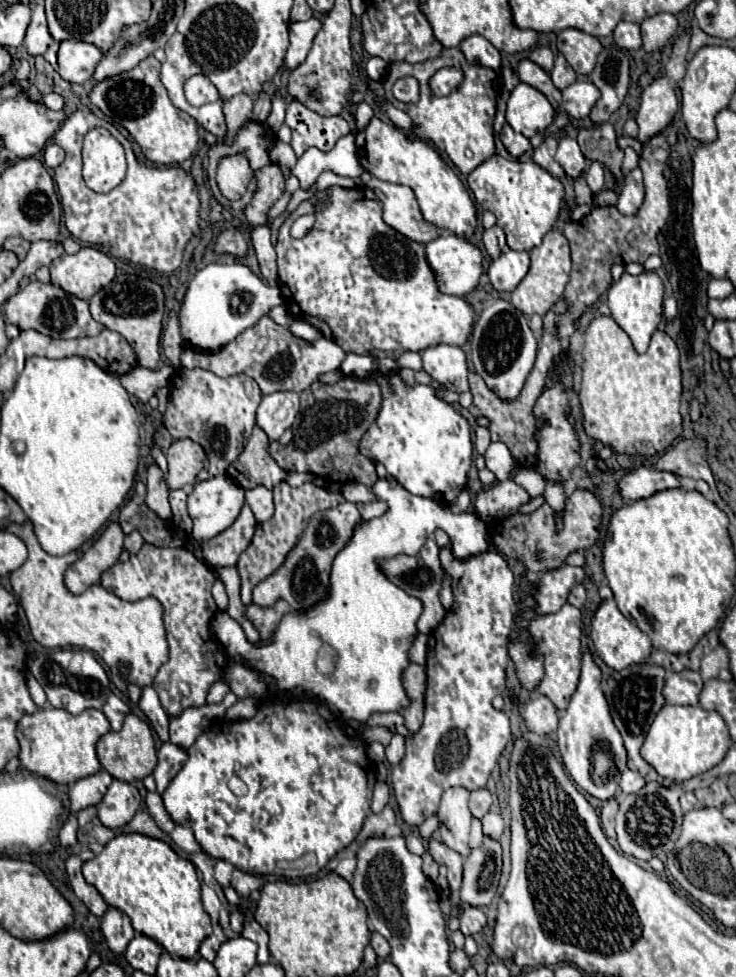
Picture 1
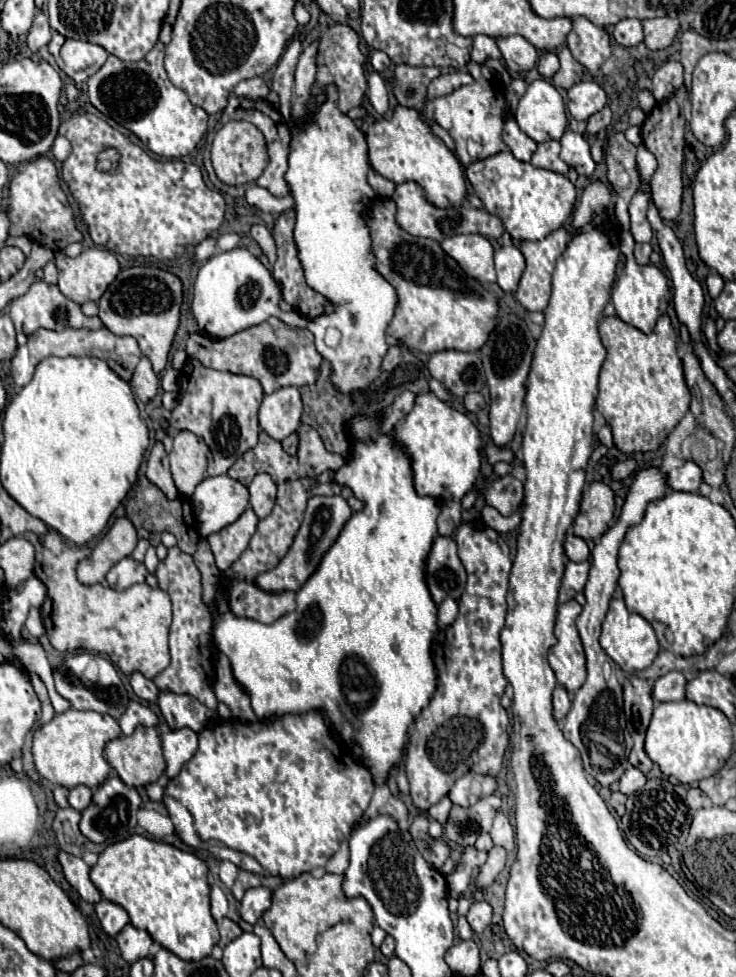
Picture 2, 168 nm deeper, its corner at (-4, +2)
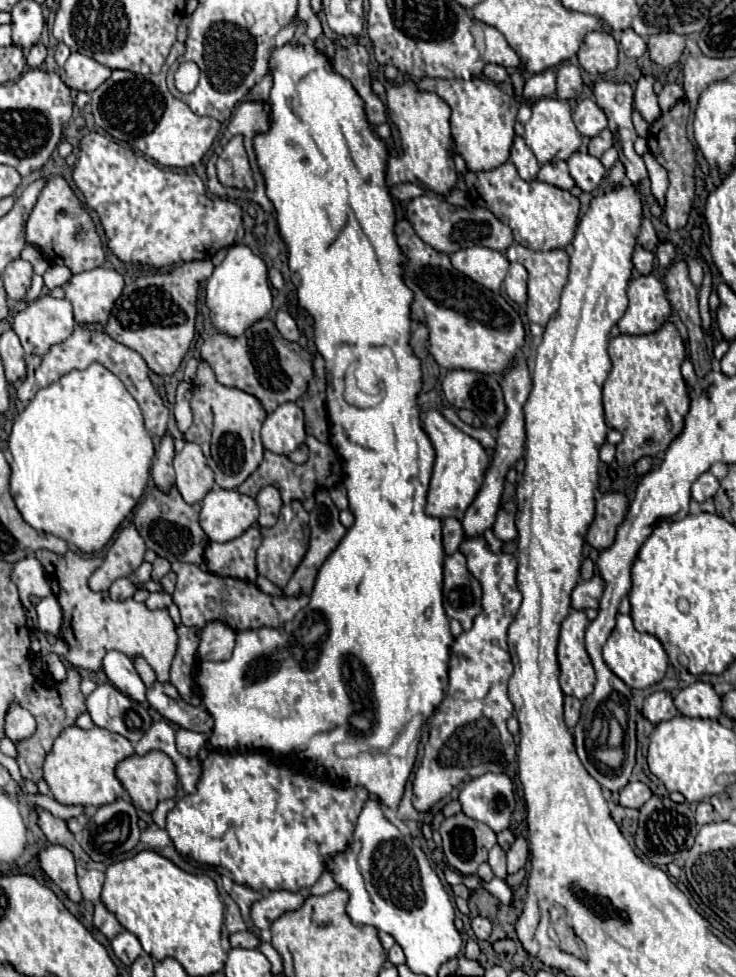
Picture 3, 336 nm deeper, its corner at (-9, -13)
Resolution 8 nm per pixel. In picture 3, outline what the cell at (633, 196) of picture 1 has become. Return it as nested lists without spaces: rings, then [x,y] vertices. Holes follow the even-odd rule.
[[[642,218],[642,226],[640,226],[640,234],[638,234],[638,242],[640,242],[646,250],[650,250],[650,252],[654,252],[656,246],[658,246],[656,230],[654,230],[654,226],[652,226],[652,222],[650,222],[648,218]]]

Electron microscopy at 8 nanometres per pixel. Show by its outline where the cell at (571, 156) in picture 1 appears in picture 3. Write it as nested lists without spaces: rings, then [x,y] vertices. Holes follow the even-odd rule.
[[[574,152],[568,158],[568,168],[576,186],[580,186],[584,192],[594,192],[606,176],[602,162],[588,152]]]

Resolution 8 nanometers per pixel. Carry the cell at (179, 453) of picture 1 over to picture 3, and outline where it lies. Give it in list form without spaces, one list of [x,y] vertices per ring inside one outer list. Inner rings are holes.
[[[186,442],[182,452],[174,458],[176,488],[188,504],[198,504],[212,490],[214,476],[198,444]]]

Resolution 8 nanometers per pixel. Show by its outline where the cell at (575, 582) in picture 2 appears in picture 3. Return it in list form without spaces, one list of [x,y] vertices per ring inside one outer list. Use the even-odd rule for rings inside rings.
[[[594,574],[590,580],[582,580],[572,590],[572,608],[574,610],[586,610],[586,608],[598,608],[600,596],[604,590],[604,580]]]

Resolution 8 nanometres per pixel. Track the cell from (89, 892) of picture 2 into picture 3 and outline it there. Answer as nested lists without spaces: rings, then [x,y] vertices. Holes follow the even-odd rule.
[[[48,846],[40,852],[42,870],[68,894],[72,902],[82,902],[82,892],[76,878],[74,856],[64,846]]]

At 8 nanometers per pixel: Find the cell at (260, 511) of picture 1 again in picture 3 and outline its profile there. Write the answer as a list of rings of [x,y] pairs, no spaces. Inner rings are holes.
[[[266,486],[266,488],[262,488],[258,492],[256,504],[258,504],[258,510],[260,510],[258,524],[262,528],[272,528],[274,526],[274,520],[278,520],[278,512],[282,508],[280,492],[274,486]]]

